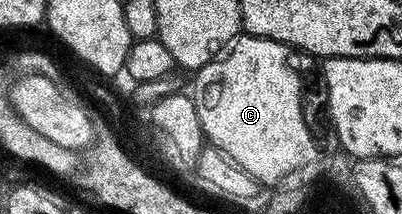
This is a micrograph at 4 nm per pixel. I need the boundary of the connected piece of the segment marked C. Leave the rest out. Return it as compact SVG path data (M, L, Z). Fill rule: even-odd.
M242 35L229 46L228 52L221 60L215 59L209 61L203 69L199 69L193 74L194 90L192 90L192 96L194 106L196 107L196 115L200 115L200 127L202 128L203 138L213 148L225 154L230 161L237 165L239 169L246 172L249 177L254 177L255 180L261 182L266 187L276 184L277 181L284 180L289 173L294 173L297 169L302 169L305 165L312 164L318 157L318 149L314 146L314 137L310 134L310 129L306 126L305 119L302 118L302 77L298 74L298 61L294 57L297 57L295 50L291 49L289 45L285 45L279 41L270 41L267 37Z

